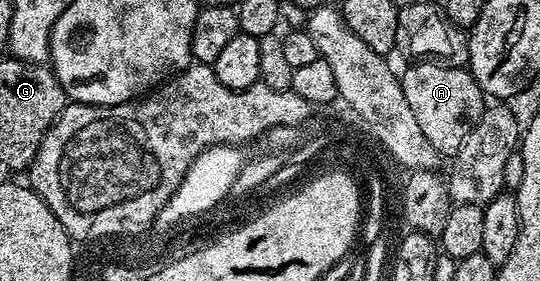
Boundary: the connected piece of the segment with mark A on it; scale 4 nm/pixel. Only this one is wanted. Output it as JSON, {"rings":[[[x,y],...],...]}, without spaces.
{"rings":[[[418,62],[409,64],[399,81],[415,120],[419,120],[419,128],[423,128],[423,136],[431,140],[438,155],[455,155],[487,107],[486,95],[481,93],[473,75],[465,68]]]}

